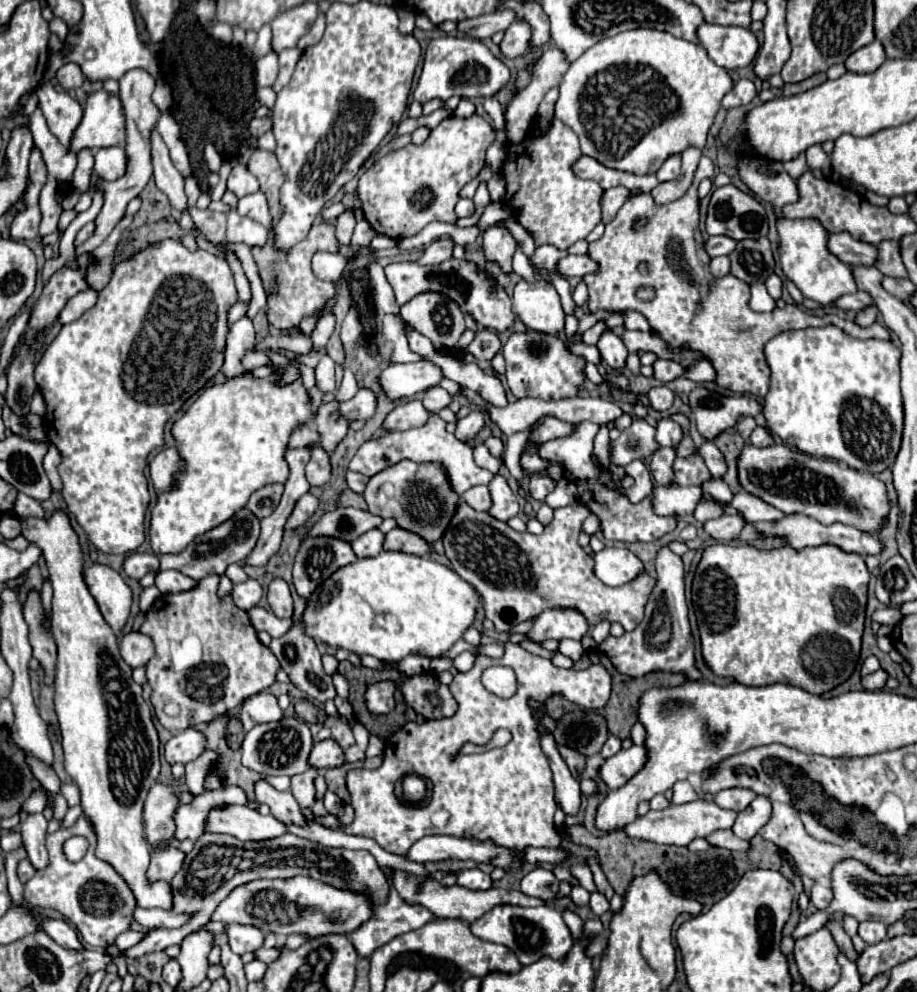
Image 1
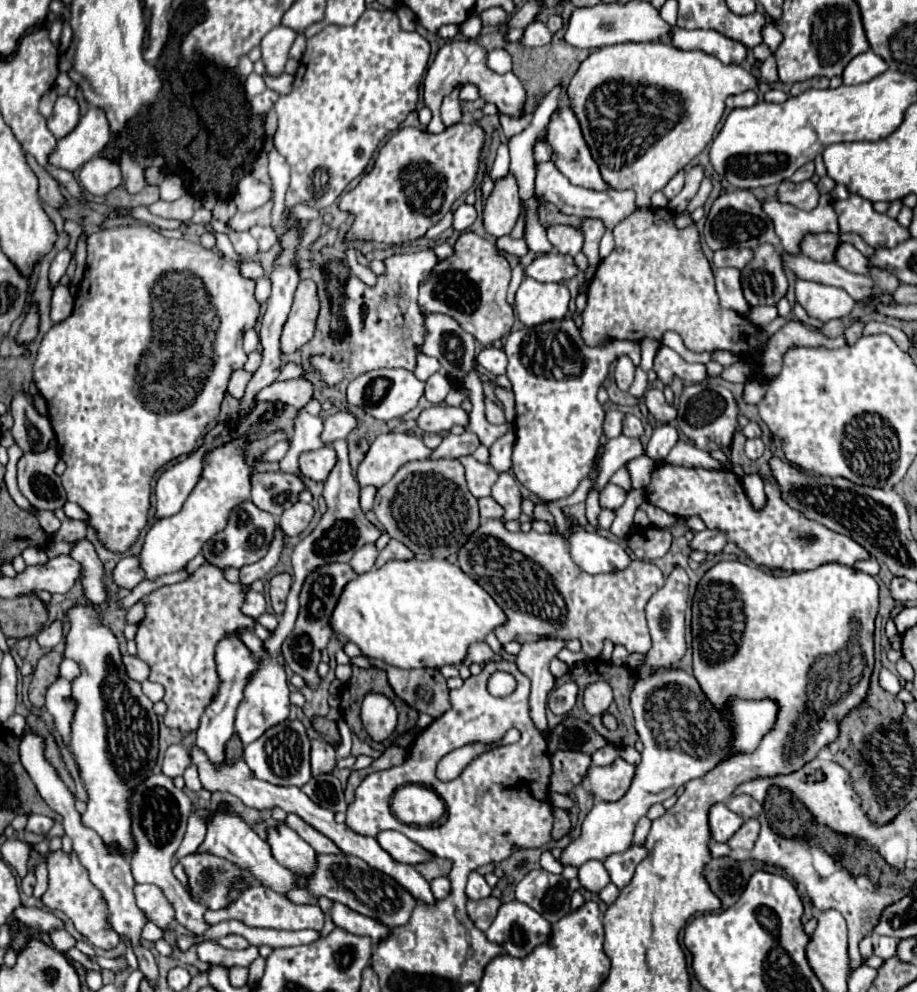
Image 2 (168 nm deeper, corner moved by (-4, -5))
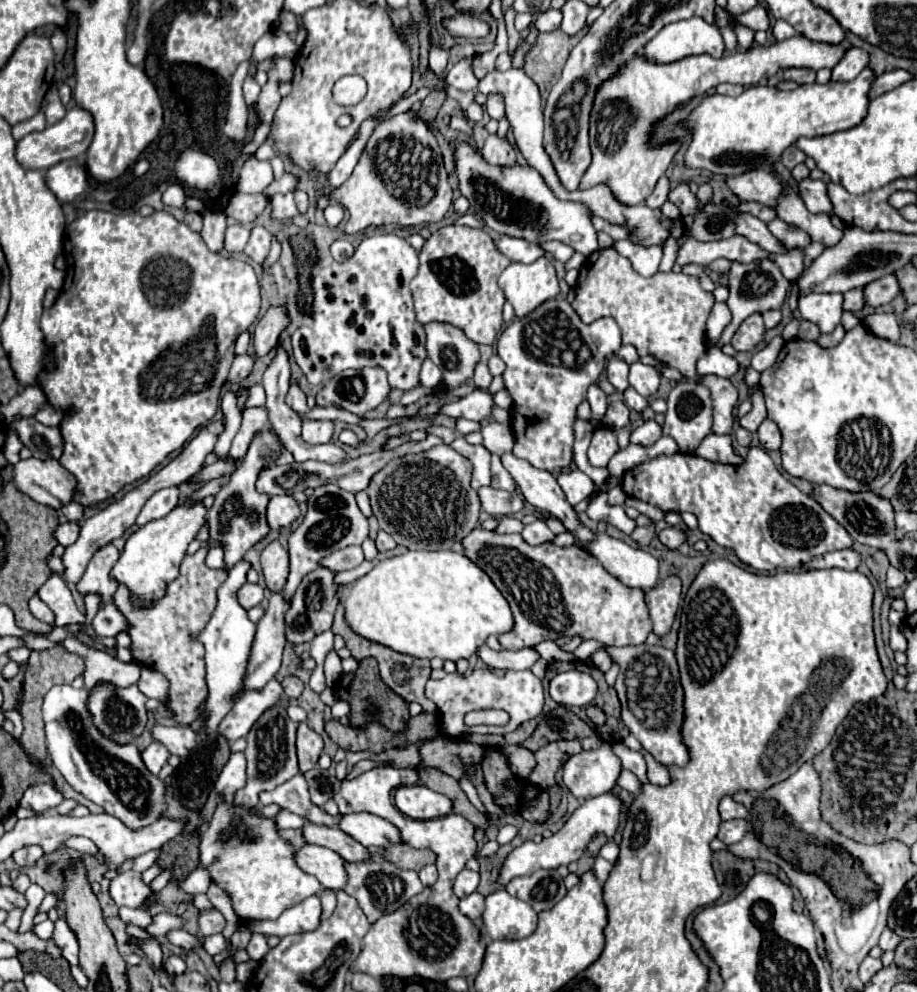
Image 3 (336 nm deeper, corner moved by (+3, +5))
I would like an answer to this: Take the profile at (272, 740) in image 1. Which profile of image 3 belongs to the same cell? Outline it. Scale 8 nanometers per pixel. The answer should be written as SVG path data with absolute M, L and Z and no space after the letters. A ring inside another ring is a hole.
M276 705L272 709L268 709L250 729L250 733L246 735L248 747L244 751L246 761L248 761L248 783L244 789L240 789L232 801L234 805L246 805L246 809L252 809L258 805L258 793L260 791L268 791L274 789L276 785L288 781L290 777L298 775L298 757L296 757L296 729L298 723L294 723L288 713L286 707Z

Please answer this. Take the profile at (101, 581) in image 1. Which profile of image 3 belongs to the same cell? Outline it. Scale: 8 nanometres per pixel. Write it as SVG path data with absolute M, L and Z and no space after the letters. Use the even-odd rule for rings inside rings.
M68 521L68 523L64 523L64 525L58 525L58 527L56 527L56 531L54 531L54 535L56 535L58 543L60 543L60 545L64 545L64 547L68 547L68 545L76 543L78 533L80 533L80 525L78 525L76 521Z

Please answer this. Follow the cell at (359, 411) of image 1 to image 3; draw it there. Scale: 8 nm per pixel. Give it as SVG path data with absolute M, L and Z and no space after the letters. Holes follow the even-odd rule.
M304 421L302 423L302 439L306 443L328 443L334 435L334 423L332 421Z

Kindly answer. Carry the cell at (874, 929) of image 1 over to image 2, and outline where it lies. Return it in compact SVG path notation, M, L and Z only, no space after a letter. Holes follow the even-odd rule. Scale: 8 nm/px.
M879 937L879 939L875 939L875 945L873 945L875 955L881 957L881 959L893 957L895 951L897 951L897 943L899 943L897 939L889 939L889 937Z

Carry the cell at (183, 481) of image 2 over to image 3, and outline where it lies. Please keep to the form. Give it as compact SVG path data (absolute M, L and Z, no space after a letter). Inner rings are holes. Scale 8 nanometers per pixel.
M168 487L168 489L160 489L156 491L142 507L138 519L136 519L136 525L142 527L154 519L162 519L166 517L176 505L178 505L178 497L180 497L180 491L178 487Z

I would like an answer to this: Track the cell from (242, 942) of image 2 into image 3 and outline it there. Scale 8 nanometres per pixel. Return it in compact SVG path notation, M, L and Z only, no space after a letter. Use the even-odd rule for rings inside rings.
M202 911L200 915L200 931L204 937L214 935L214 933L222 933L226 927L226 919L222 917L220 911Z

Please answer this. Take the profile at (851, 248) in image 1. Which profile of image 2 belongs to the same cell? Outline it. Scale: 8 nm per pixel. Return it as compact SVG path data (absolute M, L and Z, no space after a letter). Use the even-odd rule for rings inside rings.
M807 233L801 239L801 253L817 261L833 261L833 251L837 249L839 235L833 233Z

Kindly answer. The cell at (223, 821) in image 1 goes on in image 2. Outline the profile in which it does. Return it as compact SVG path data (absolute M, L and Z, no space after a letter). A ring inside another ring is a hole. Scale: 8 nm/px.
M279 825L269 829L267 843L271 845L273 857L293 873L301 875L303 879L311 879L317 869L317 853L315 849L305 843L293 829L287 825Z

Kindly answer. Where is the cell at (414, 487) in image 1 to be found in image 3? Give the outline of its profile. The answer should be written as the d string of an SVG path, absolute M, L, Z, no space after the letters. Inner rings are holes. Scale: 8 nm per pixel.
M438 445L424 453L396 457L372 477L366 491L380 529L390 533L398 545L408 549L450 549L478 525L480 499L470 487L470 475L472 465L468 459L450 445Z

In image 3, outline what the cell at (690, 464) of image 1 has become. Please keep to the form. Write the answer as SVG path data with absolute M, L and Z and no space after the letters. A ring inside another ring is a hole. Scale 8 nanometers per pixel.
M750 447L746 461L738 467L712 463L708 459L690 453L654 457L626 471L622 479L622 487L628 497L636 497L646 503L652 503L666 513L668 511L694 513L698 517L698 529L702 533L710 535L718 545L732 549L742 563L750 565L756 571L804 569L804 565L810 563L814 557L820 557L830 551L848 549L854 543L852 537L836 519L832 519L812 497L796 489L788 479L780 475L770 455L760 447Z

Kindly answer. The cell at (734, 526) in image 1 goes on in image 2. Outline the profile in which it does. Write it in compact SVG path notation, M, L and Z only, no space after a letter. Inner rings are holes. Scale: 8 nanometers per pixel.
M705 529L705 531L693 535L693 539L689 541L689 549L705 551L705 553L721 553L725 543L727 543L727 539L725 539L725 535L721 535L721 531Z

